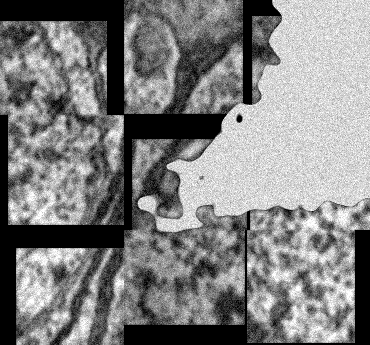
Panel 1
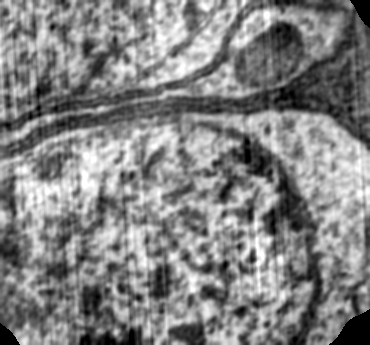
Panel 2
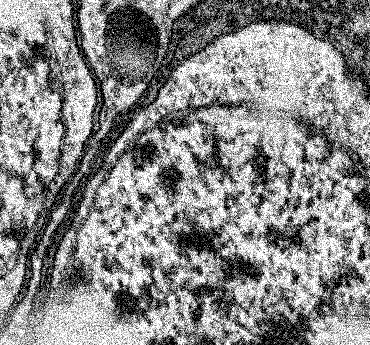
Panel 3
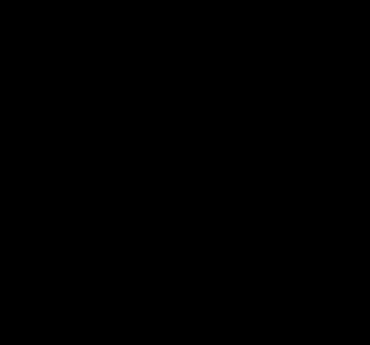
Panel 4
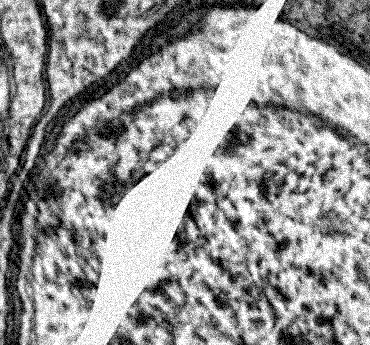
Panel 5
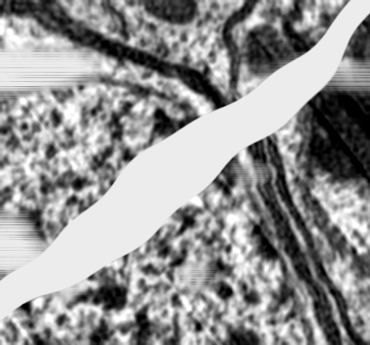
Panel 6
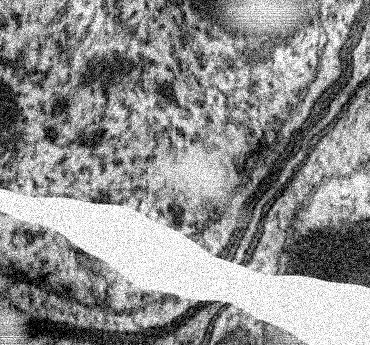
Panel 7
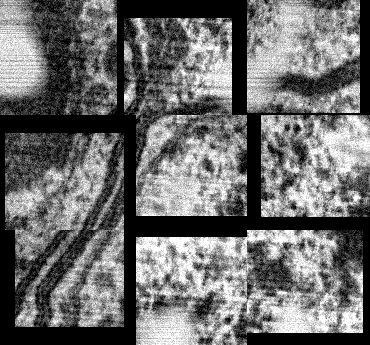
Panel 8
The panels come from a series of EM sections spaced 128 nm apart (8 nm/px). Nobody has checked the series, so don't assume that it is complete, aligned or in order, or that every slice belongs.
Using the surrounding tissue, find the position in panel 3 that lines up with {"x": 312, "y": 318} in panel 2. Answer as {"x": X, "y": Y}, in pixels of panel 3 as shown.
{"x": 358, "y": 179}

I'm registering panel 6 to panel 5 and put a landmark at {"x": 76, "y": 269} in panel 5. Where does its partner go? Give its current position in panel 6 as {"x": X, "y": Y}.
{"x": 248, "y": 286}

